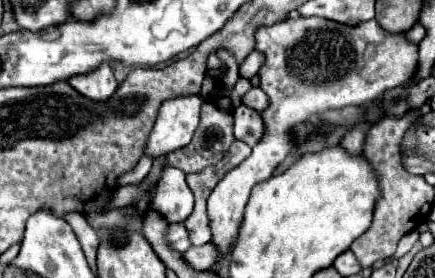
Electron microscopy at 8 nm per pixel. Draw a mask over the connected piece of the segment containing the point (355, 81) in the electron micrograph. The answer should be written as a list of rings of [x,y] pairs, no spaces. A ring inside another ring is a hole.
[[[288,18],[274,26],[260,28],[256,32],[256,50],[266,56],[260,68],[260,88],[270,96],[270,106],[262,112],[266,132],[252,148],[252,154],[226,174],[208,198],[210,232],[220,260],[228,256],[254,184],[268,180],[292,150],[290,132],[298,122],[306,122],[310,114],[322,114],[330,108],[374,102],[388,88],[412,80],[418,68],[418,44],[410,44],[406,34],[382,30],[376,20],[344,26],[322,18]]]

